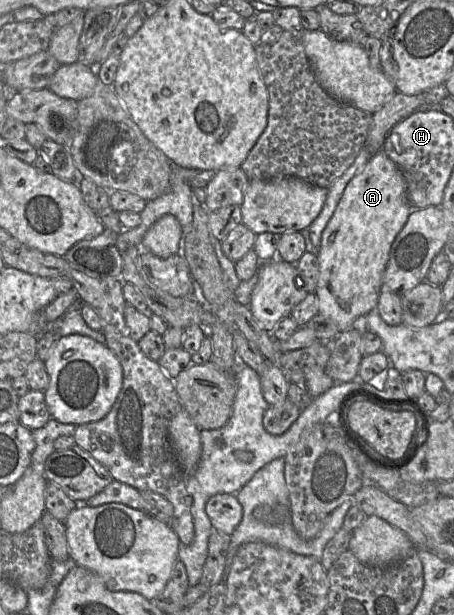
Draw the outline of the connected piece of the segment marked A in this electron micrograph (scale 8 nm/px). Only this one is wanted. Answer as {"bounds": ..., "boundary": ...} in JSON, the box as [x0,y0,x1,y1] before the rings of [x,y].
{"bounds":[314,150,413,332],"boundary":[[[383,150],[347,184],[322,232],[314,291],[319,313],[330,318],[339,332],[350,329],[358,317],[377,306],[391,246],[413,209],[400,169]]]}

